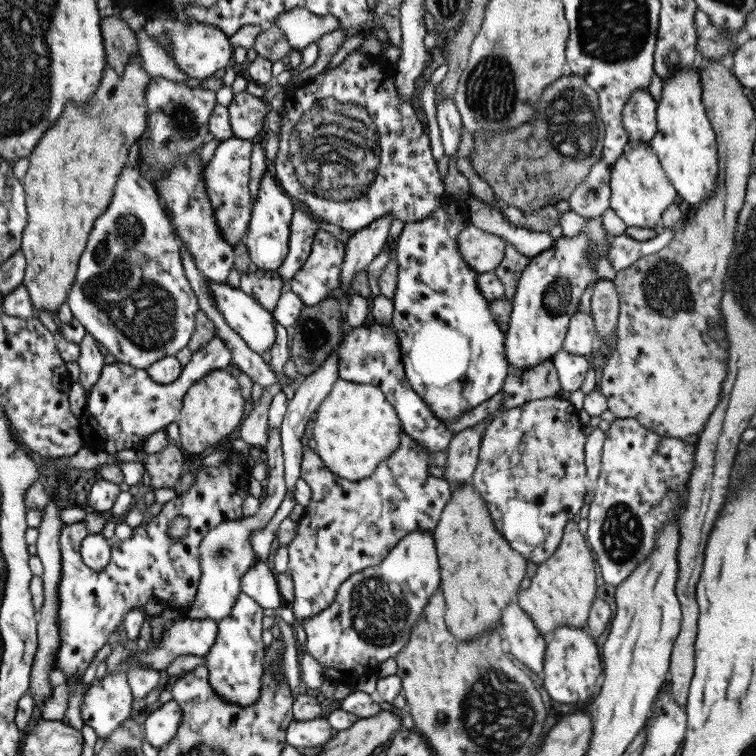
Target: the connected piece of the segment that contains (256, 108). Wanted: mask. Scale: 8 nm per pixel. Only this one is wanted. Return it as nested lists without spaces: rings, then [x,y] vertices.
[[[243,91],[234,94],[234,99],[227,109],[233,136],[246,140],[254,138],[262,130],[269,105],[262,98]]]

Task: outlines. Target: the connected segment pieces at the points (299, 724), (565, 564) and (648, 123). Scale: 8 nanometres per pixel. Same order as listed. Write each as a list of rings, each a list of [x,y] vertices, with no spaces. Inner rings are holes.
[[[324,717],[314,720],[292,720],[286,731],[287,744],[297,749],[323,748],[335,735]]]
[[[569,521],[563,532],[560,546],[552,554],[550,560],[537,566],[536,574],[528,588],[520,590],[516,602],[528,613],[534,621],[536,630],[549,639],[560,625],[570,625],[570,628],[584,628],[589,617],[589,610],[596,598],[596,568],[595,555],[587,540],[578,528],[578,524]]]
[[[640,88],[638,92],[632,92],[622,111],[623,125],[630,141],[648,143],[656,134],[657,106],[658,103],[647,89]]]

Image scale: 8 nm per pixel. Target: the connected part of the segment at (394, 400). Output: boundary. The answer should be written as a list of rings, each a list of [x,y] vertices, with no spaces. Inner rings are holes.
[[[371,324],[353,329],[351,334],[346,334],[341,341],[337,353],[339,356],[339,378],[342,380],[352,381],[353,383],[371,384],[380,387],[384,393],[385,399],[396,409],[398,418],[401,420],[402,430],[408,433],[416,442],[424,445],[428,452],[433,454],[447,450],[450,444],[452,434],[445,426],[444,421],[440,420],[427,407],[424,399],[414,392],[411,384],[406,378],[404,364],[402,362],[400,343],[398,333],[390,325],[378,326],[377,328]]]

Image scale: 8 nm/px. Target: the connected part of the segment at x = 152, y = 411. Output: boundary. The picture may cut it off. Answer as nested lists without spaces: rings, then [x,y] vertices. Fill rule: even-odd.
[[[218,335],[197,350],[184,366],[180,376],[170,384],[158,384],[147,373],[128,363],[115,361],[103,366],[101,376],[87,398],[86,410],[79,418],[83,439],[96,438],[102,451],[115,453],[130,448],[141,448],[142,443],[157,430],[165,430],[180,418],[181,402],[186,391],[207,372],[224,370],[232,360],[231,350]]]

